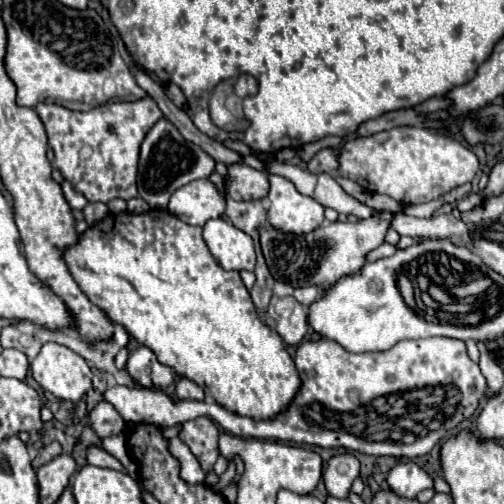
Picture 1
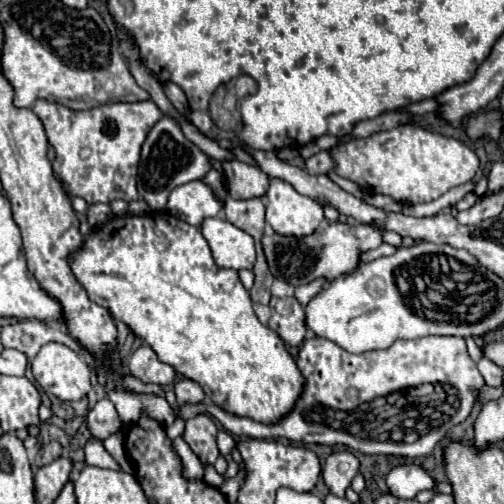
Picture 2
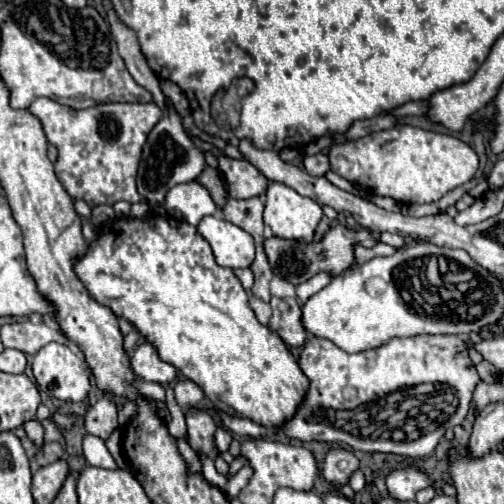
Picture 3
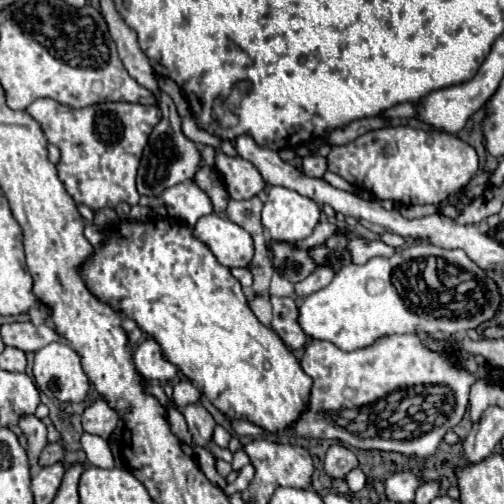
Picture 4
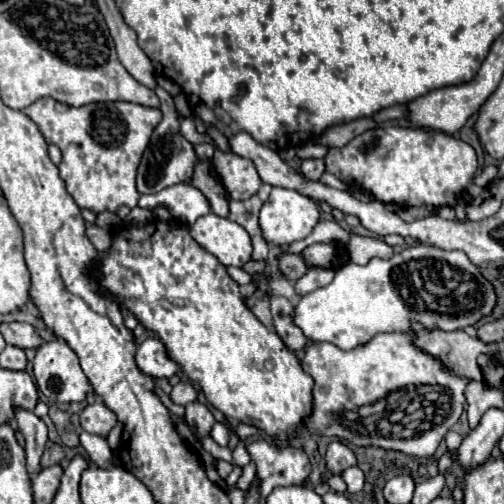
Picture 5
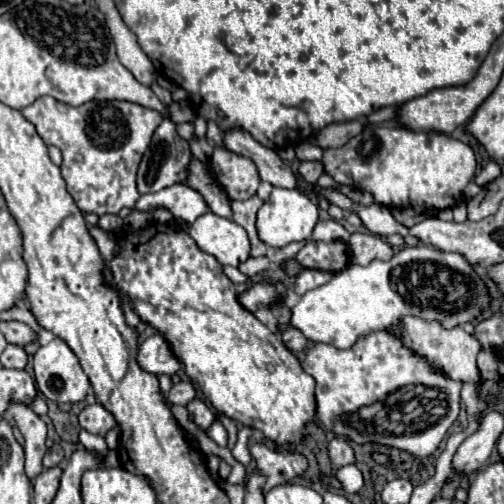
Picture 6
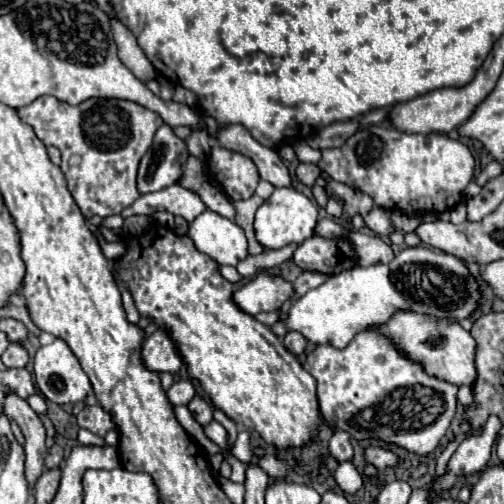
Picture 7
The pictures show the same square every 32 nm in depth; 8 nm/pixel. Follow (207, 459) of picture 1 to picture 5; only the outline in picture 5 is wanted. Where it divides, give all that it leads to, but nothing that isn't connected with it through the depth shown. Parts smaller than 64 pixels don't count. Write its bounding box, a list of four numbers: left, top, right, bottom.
[186,402,216,438]

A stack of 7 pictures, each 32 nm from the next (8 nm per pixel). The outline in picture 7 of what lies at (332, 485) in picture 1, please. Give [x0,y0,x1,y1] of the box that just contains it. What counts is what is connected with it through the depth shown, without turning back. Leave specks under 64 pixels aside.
[330,428,352,460]

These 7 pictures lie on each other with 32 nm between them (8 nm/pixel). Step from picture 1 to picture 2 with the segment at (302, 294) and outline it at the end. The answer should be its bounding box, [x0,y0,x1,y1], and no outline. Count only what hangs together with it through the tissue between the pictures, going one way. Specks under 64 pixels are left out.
[296,278,326,306]

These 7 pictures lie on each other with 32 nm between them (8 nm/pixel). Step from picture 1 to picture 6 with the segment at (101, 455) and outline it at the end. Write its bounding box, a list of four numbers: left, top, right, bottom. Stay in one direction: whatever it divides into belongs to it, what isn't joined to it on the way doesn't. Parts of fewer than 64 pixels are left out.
[80,430,108,454]

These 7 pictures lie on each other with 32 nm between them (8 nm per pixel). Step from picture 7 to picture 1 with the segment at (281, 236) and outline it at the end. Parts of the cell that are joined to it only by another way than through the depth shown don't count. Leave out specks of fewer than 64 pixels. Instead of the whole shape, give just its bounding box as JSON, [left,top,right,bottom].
[268,174,324,234]

